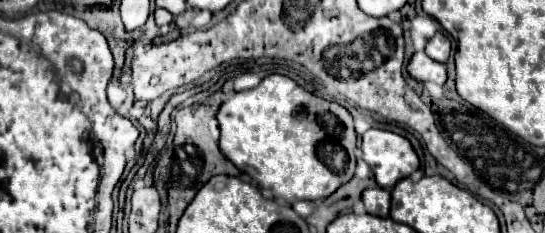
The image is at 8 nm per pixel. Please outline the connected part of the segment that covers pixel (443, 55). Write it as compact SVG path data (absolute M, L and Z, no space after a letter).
M438 32L426 46L426 54L436 60L436 62L442 62L446 64L446 60L450 58L450 50L452 50L452 44L448 40L448 36L444 32Z

